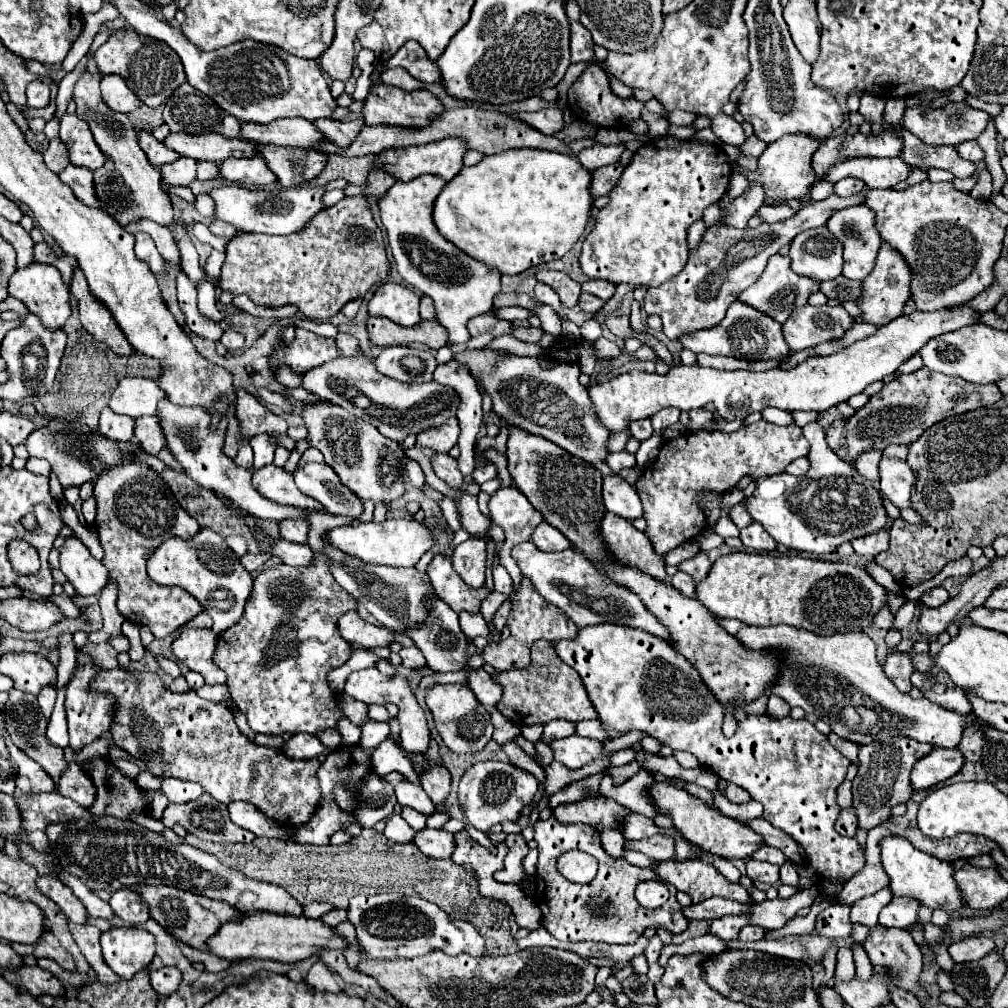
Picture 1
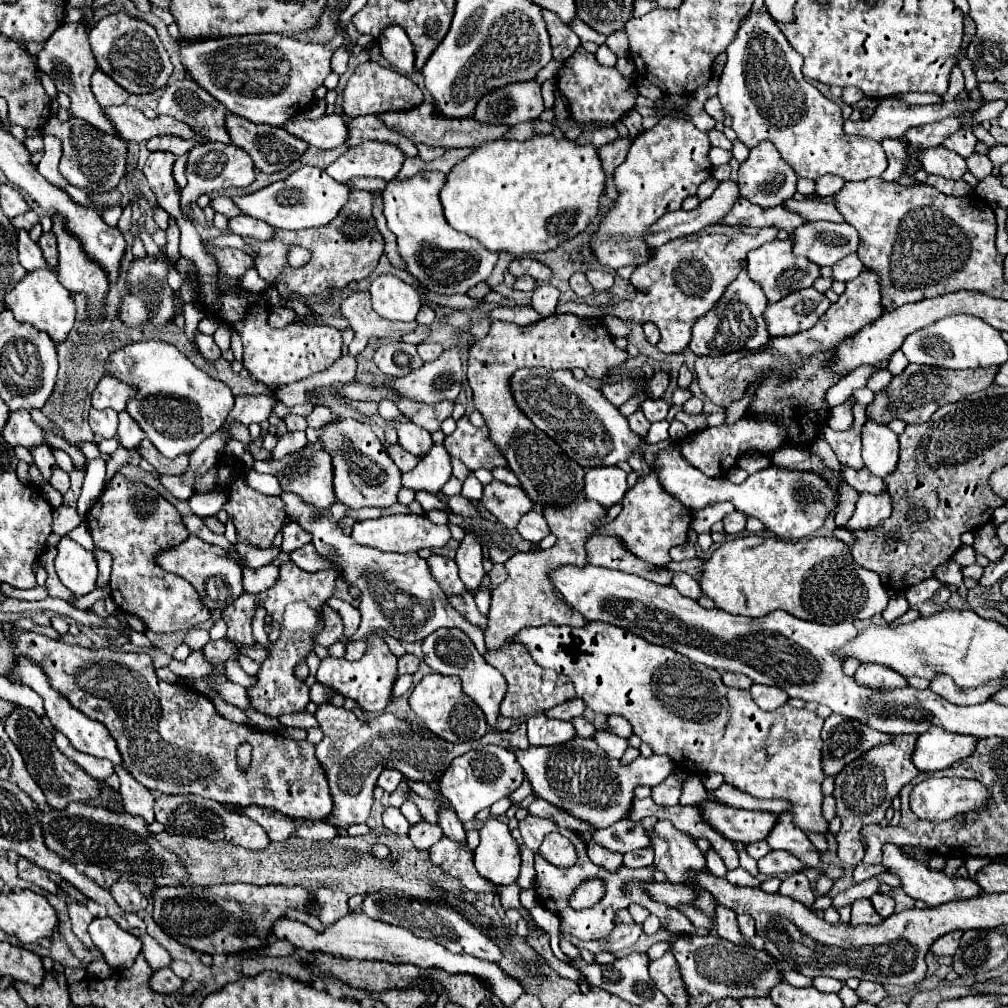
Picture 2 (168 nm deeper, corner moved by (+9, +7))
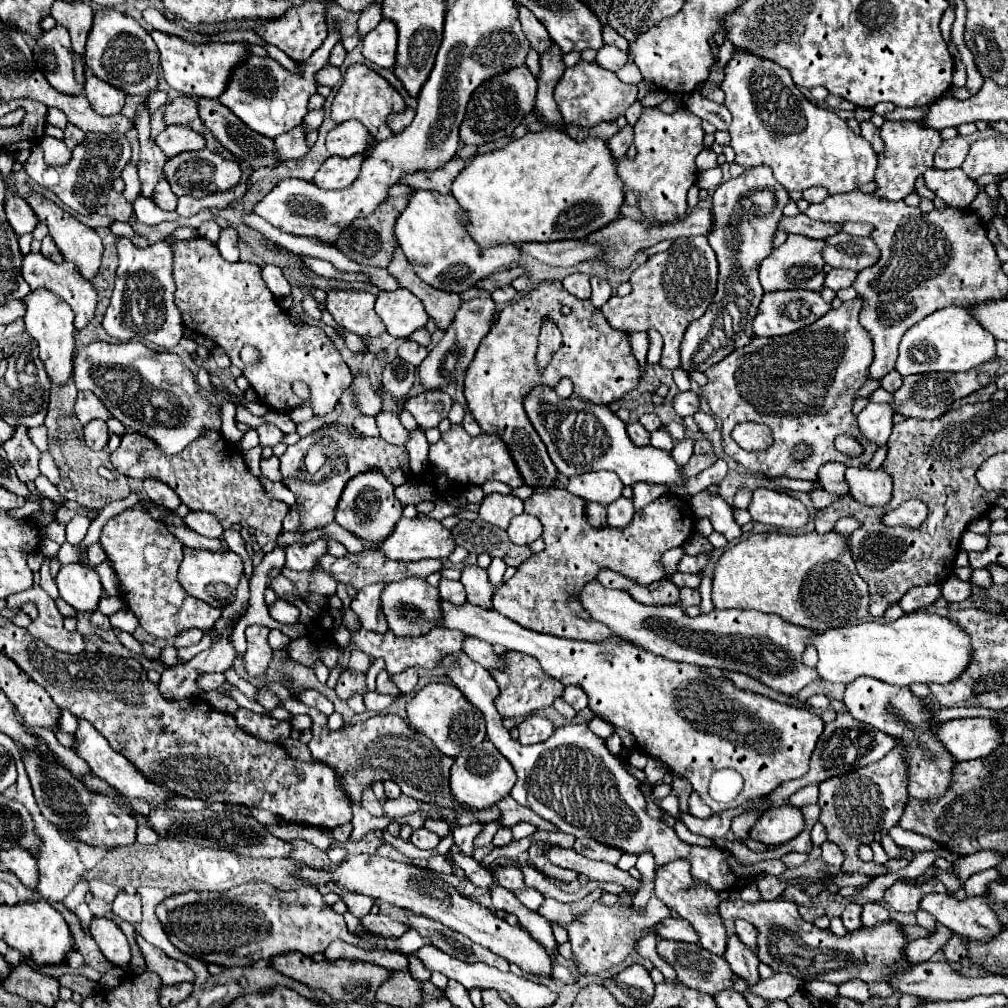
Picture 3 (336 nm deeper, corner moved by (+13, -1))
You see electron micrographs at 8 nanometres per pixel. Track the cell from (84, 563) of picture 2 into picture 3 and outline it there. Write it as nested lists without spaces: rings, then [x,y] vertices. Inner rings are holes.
[[[65,565],[57,579],[55,579],[57,587],[59,587],[59,595],[79,613],[93,613],[97,611],[97,605],[101,601],[101,581],[97,577],[97,573],[91,567],[85,565]]]

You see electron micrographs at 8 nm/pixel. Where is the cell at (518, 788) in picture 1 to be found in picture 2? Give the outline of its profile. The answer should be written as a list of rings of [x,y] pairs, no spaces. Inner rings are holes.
[[[485,745],[481,749],[473,749],[457,759],[453,759],[449,769],[443,773],[439,787],[441,787],[441,793],[453,805],[457,817],[461,821],[469,821],[481,809],[487,809],[495,801],[509,797],[521,785],[523,779],[525,779],[525,773],[523,773],[521,765],[517,763],[517,757],[511,751],[507,751],[503,747],[495,747],[495,745]]]

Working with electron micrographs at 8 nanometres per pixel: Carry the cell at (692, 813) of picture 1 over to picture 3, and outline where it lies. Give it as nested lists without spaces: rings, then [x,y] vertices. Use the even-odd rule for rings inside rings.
[[[789,803],[769,807],[751,829],[751,837],[767,845],[779,845],[791,841],[805,829],[805,817],[799,807]]]

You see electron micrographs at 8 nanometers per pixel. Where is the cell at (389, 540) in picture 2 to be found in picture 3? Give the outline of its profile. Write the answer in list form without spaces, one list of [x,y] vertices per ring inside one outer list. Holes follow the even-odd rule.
[[[403,517],[395,531],[379,545],[379,549],[397,561],[419,559],[447,559],[455,549],[455,539],[449,529],[431,517],[407,519]]]

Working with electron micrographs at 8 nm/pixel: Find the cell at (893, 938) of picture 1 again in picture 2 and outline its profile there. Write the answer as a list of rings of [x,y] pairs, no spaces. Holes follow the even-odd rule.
[[[859,899],[851,907],[851,921],[849,925],[879,925],[883,917],[873,909],[869,899]]]

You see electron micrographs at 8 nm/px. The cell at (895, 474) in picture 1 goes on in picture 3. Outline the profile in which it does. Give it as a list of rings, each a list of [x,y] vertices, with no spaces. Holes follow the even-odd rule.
[[[869,403],[859,413],[859,429],[861,433],[875,441],[877,445],[885,445],[893,427],[893,409],[885,403]]]

